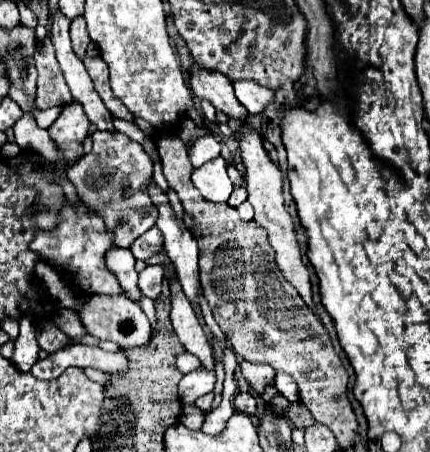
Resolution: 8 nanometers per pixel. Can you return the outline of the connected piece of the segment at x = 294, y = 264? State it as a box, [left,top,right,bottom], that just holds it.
[241,145,317,313]

